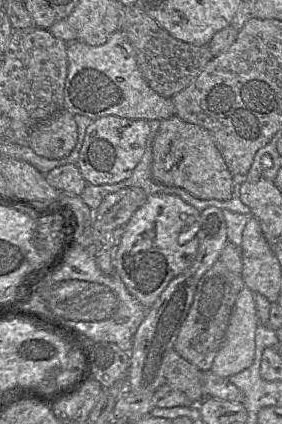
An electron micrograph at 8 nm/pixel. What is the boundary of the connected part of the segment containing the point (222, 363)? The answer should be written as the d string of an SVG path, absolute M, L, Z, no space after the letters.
M244 286L236 298L225 339L210 371L229 378L248 368L254 360L257 327L254 292Z

